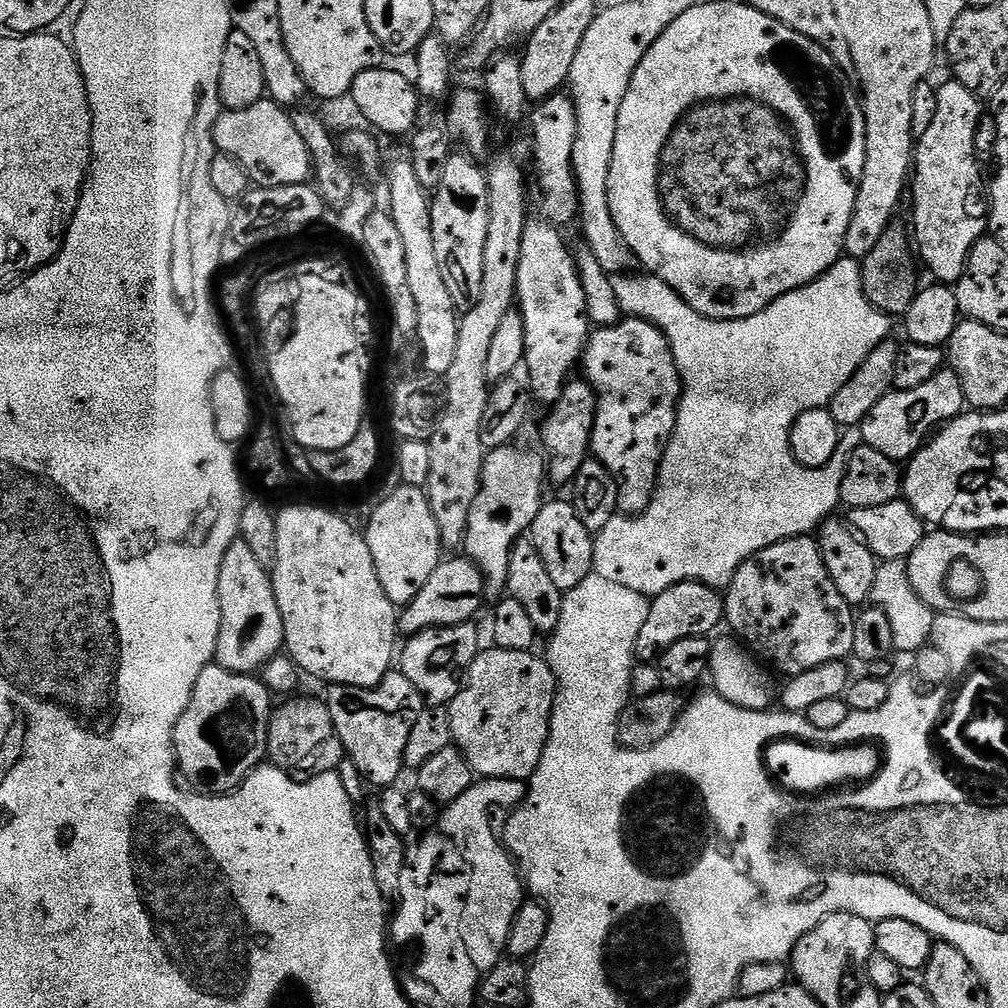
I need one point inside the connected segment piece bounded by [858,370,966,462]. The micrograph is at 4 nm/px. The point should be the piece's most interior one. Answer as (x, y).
(896, 427)

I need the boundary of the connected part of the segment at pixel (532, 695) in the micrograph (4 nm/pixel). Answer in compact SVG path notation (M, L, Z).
M485 647L468 668L460 693L447 705L453 745L460 749L466 762L470 762L477 777L527 782L532 779L534 770L538 770L538 762L542 762L556 701L556 679L547 659L540 657L539 660L534 653L532 650L519 652Z

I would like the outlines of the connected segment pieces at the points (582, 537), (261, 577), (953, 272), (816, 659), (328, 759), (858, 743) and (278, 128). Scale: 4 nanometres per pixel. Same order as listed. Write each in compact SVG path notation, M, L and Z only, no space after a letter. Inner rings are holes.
M549 499L545 502L540 508L538 518L534 518L530 529L530 539L532 545L538 550L542 563L550 574L550 579L554 581L554 586L558 586L560 592L574 590L578 582L589 579L593 575L593 533L588 532L586 526L582 526L574 506L567 499Z
M239 538L232 543L230 550L226 550L226 558L222 558L222 570L218 574L218 606L224 615L220 618L215 663L231 672L259 673L264 665L270 663L284 648L284 627L282 618L276 614L278 613L278 598L274 594L269 569L264 568L262 562L258 562L258 557L252 553L250 546L246 546L246 542ZM228 612L241 612L244 616L228 616Z
M955 78L949 79L949 84L937 90L932 121L914 144L914 175L910 180L912 224L916 227L914 244L931 279L949 286L960 281L970 250L988 228L990 200L986 195L986 180L984 184L976 161L980 104L981 97L966 90Z
M811 535L783 540L751 556L740 567L738 574L734 574L723 598L724 618L727 627L732 627L731 635L765 665L771 666L777 673L785 672L785 677L800 675L806 670L814 670L816 666L826 666L826 662L844 662L852 656L856 621L853 605L838 594L838 586L834 586L826 570L826 562L822 562L820 545Z
M298 697L287 699L288 702L281 707L279 705L272 713L271 726L268 727L268 758L270 762L272 760L275 769L295 774L294 778L300 783L304 783L324 773L337 771L341 762L346 758L346 753L336 736L327 703L323 699Z
M777 736L762 746L757 761L764 765L776 796L810 803L812 794L830 798L832 792L844 797L864 782L864 788L871 789L875 781L888 772L889 765L889 760L868 760L868 756L876 754L876 748L886 758L891 757L892 751L884 736L856 736L856 740L849 740L848 743L804 740L804 736Z
M267 98L254 102L254 106L246 106L246 110L221 111L212 127L212 141L219 155L234 158L242 166L255 187L302 184L313 175L310 150L306 150L302 134L294 130L291 115Z

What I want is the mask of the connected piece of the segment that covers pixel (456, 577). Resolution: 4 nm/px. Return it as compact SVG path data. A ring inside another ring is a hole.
M467 558L461 560L441 559L440 565L430 574L426 586L418 590L418 598L410 602L399 613L398 628L405 637L411 638L428 628L449 628L455 624L467 624L475 621L480 607L486 601L484 579L478 566Z

